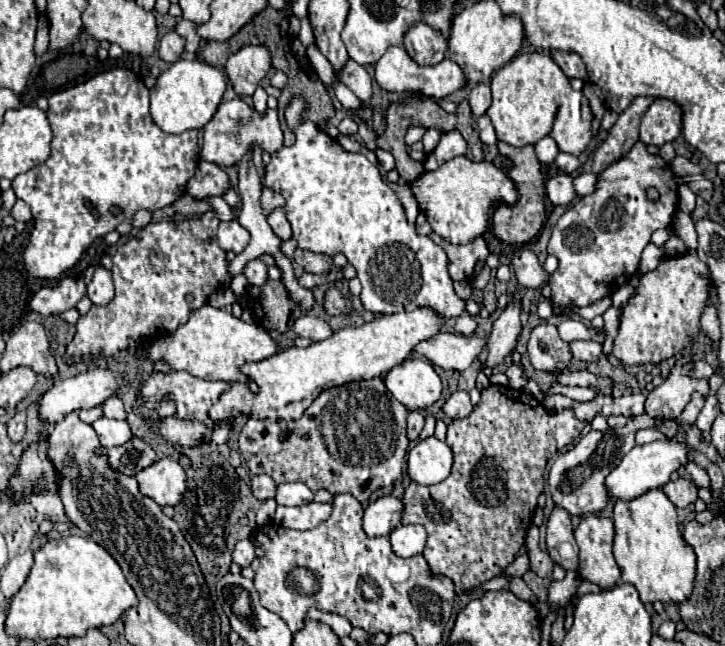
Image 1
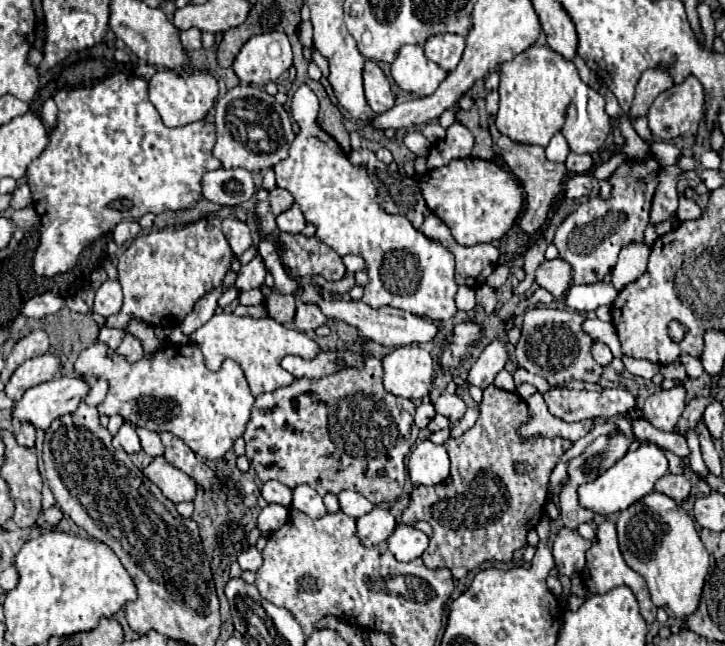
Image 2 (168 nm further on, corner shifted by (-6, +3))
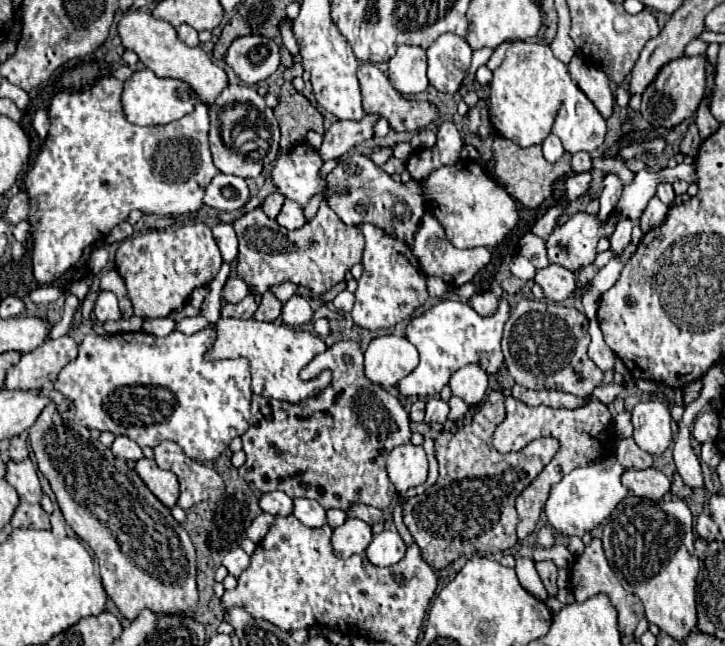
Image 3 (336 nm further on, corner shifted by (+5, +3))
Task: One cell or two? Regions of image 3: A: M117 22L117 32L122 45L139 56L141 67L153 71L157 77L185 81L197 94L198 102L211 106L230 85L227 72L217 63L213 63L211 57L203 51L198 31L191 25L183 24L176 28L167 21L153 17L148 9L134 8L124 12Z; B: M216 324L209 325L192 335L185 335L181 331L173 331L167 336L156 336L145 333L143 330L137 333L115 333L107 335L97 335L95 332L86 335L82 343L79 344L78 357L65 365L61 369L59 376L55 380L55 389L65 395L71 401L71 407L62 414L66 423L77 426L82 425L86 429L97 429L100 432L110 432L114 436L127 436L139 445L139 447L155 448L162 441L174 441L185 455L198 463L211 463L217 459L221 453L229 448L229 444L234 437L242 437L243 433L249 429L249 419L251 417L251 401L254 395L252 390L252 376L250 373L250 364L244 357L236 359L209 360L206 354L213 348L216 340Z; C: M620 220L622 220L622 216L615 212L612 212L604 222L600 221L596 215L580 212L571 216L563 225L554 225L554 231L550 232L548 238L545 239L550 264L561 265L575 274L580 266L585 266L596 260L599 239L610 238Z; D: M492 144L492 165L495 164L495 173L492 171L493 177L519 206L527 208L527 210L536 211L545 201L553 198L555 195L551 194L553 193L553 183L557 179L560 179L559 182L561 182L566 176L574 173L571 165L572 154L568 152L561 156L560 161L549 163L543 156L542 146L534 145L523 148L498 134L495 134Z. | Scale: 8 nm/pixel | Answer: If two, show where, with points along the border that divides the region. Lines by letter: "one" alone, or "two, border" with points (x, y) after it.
A: two, border (177, 28), (177, 35), (188, 46), (199, 46)
B: one
C: one
D: one

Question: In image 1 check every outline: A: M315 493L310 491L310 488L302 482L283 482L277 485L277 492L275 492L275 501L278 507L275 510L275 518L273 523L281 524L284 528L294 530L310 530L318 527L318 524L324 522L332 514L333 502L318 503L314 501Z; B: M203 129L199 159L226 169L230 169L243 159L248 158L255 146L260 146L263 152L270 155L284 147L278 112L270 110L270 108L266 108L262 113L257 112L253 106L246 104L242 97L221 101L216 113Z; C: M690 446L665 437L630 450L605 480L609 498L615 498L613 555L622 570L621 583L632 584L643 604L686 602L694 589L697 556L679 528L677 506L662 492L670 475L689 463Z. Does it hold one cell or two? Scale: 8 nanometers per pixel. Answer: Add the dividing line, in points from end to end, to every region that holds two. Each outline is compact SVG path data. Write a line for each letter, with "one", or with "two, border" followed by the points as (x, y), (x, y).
A: two, border (313, 501), (294, 506), (279, 505)
B: one
C: two, border (661, 489), (659, 487), (648, 489), (628, 501), (618, 498), (616, 500)

